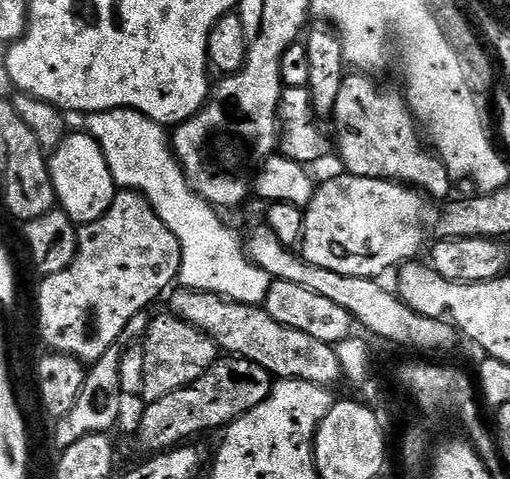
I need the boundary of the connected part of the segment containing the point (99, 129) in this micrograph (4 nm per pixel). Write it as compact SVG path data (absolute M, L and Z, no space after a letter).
M105 110L95 114L85 115L85 133L90 134L100 144L100 152L104 152L104 160L108 160L108 172L112 172L115 187L123 190L135 190L148 200L148 204L172 228L172 236L180 240L180 272L178 282L185 289L199 290L209 294L218 294L231 302L239 302L245 306L262 306L268 296L268 288L272 281L268 272L251 262L244 245L243 239L238 239L238 234L230 226L222 223L222 218L217 209L205 202L200 195L191 190L182 165L174 155L171 139L167 131L135 110Z

